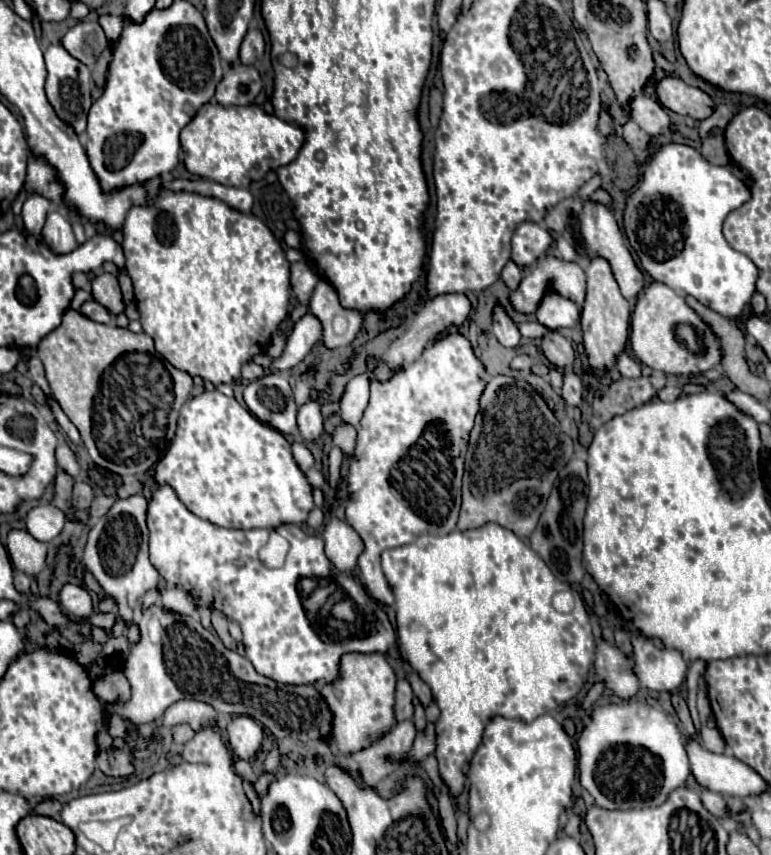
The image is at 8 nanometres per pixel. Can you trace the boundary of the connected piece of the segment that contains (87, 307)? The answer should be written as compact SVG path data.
M87 299L79 307L79 313L85 315L87 319L91 319L91 321L97 321L97 323L105 323L105 325L113 323L113 315L105 307L101 307L101 303L97 303L95 299Z

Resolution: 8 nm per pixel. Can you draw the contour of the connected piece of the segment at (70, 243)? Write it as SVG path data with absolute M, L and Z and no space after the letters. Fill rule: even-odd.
M49 211L47 215L47 221L45 221L45 227L41 231L41 237L43 237L43 243L57 255L65 255L65 253L71 253L79 243L75 241L75 235L73 235L73 227L71 223L67 221L67 217L59 211Z

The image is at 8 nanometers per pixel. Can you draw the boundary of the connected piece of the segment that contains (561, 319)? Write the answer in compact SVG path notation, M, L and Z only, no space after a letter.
M549 291L539 301L535 315L537 315L537 321L549 329L573 327L579 321L579 307L571 299L555 291Z

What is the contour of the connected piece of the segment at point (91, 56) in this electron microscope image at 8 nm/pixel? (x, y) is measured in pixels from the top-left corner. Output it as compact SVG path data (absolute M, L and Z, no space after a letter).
M79 21L61 39L63 47L87 67L93 67L103 49L107 47L105 33L97 21Z

